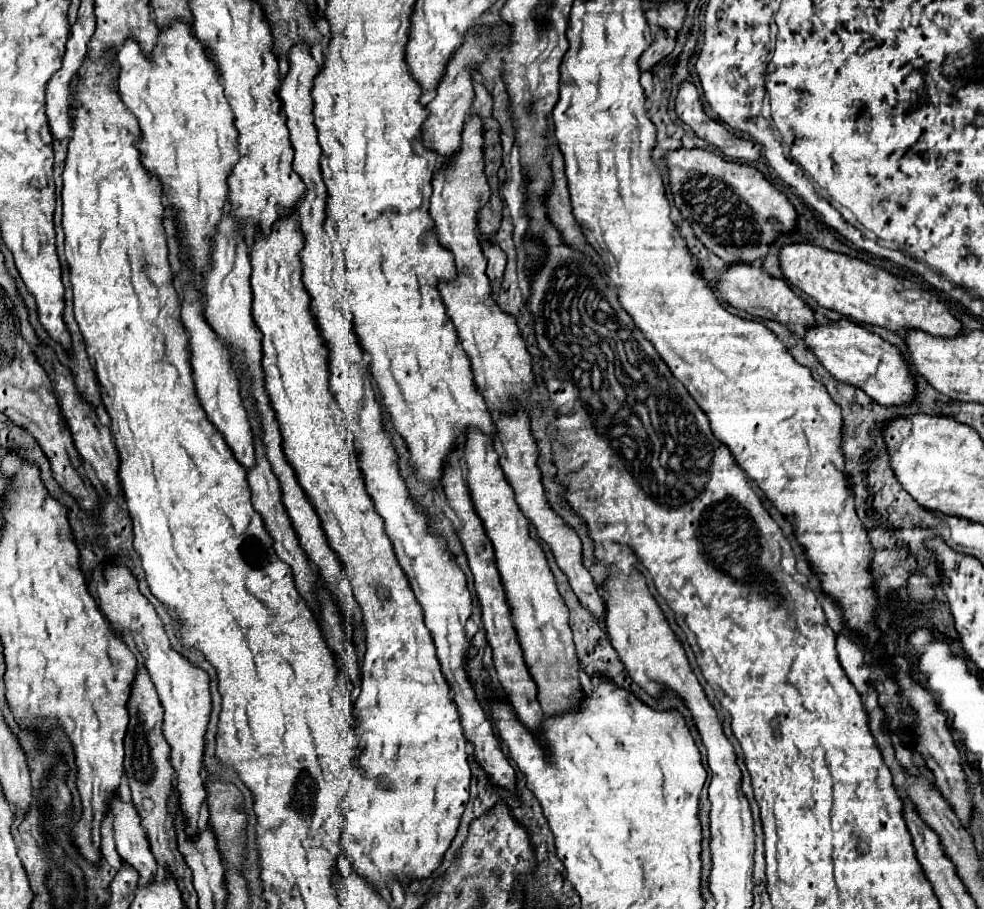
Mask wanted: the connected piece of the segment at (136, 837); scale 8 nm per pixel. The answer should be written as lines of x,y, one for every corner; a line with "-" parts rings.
114,793
112,813
116,815
114,821
114,837
116,837
116,851
120,853
122,861
134,865
140,873
140,885
146,885
158,875
158,863
150,849
148,833
142,827
142,817
132,801
124,801
120,793

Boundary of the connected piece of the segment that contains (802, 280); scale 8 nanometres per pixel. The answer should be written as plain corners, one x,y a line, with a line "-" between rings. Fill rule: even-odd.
788,243
778,249
778,261
784,279
794,287
810,295
818,305
834,309
856,323
872,323
888,327
896,333
908,329
922,329
930,335
952,337
962,329
960,321
948,313
948,309
920,285
896,277
882,267
874,267
866,261
848,257
844,253
828,251
810,243

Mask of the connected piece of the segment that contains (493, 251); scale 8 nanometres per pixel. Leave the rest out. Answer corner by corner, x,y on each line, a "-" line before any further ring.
482,243
482,249
484,249
484,255
488,259
488,269
486,269
486,275
490,277
490,285
492,285
492,291
498,293
500,287
502,287
502,277
504,277
504,269
506,269
506,253
494,243

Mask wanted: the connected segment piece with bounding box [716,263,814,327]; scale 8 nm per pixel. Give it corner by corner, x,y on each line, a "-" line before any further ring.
732,263
732,265
728,265
720,273
716,287
720,291
720,297
726,303
730,303
730,305
754,315
754,317
774,319
774,321
784,323
784,325
786,323
796,323
802,327
814,325
812,309
790,289
790,285
784,279
770,277
764,269
760,269
754,263

